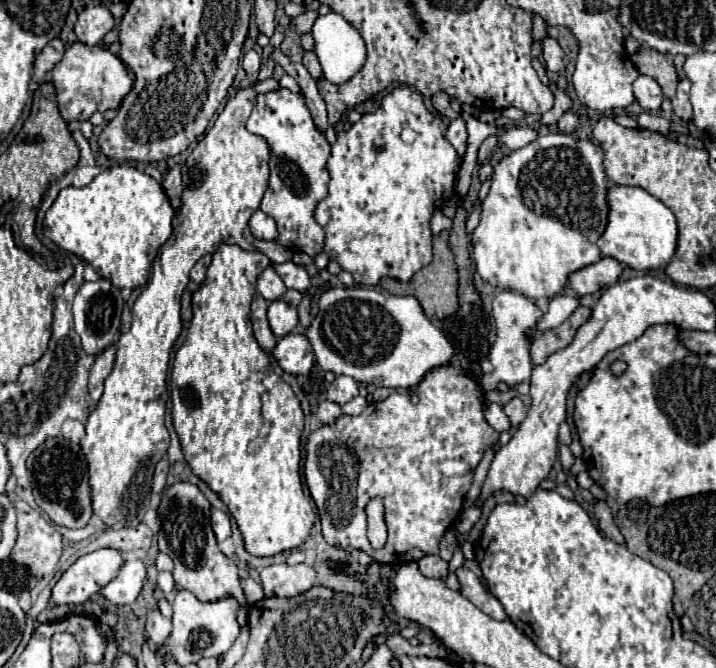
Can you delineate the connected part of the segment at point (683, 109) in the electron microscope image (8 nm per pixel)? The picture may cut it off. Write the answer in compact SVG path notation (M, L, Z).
M683 78L683 80L679 82L679 86L677 86L675 98L671 100L673 112L675 112L681 120L685 120L685 122L693 120L693 110L691 110L691 102L689 102L689 88L691 88L691 82L689 82L687 78Z

